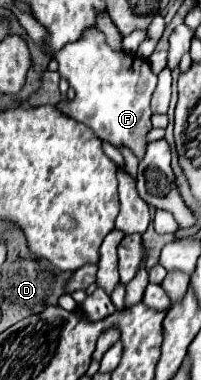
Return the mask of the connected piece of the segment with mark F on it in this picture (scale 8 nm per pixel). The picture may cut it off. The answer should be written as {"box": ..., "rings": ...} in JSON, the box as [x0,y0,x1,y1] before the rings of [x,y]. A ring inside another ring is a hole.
{"box":[52,27,156,157],"rings":[[[90,27],[80,39],[66,43],[62,49],[54,51],[52,57],[58,61],[58,73],[76,89],[76,97],[60,105],[62,113],[88,125],[100,139],[114,143],[116,147],[128,145],[138,157],[146,149],[146,133],[150,125],[150,97],[156,87],[156,75],[150,71],[142,57],[132,53],[118,53],[110,49],[104,35]]]}

